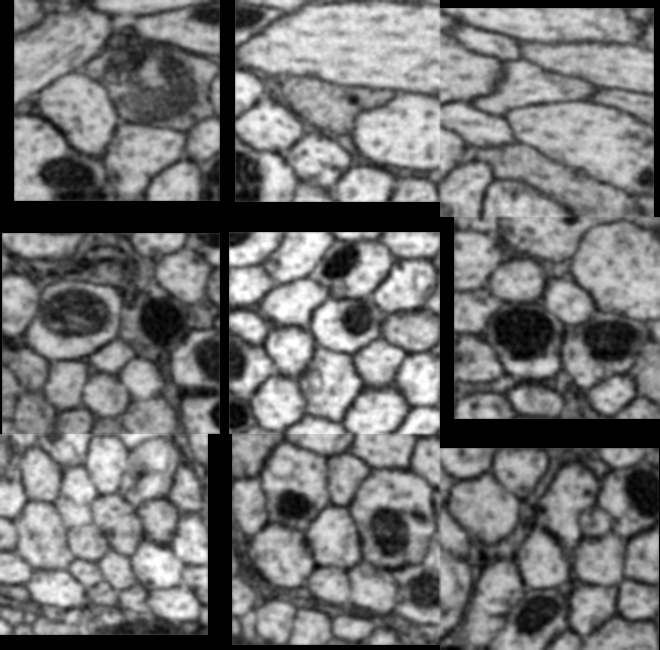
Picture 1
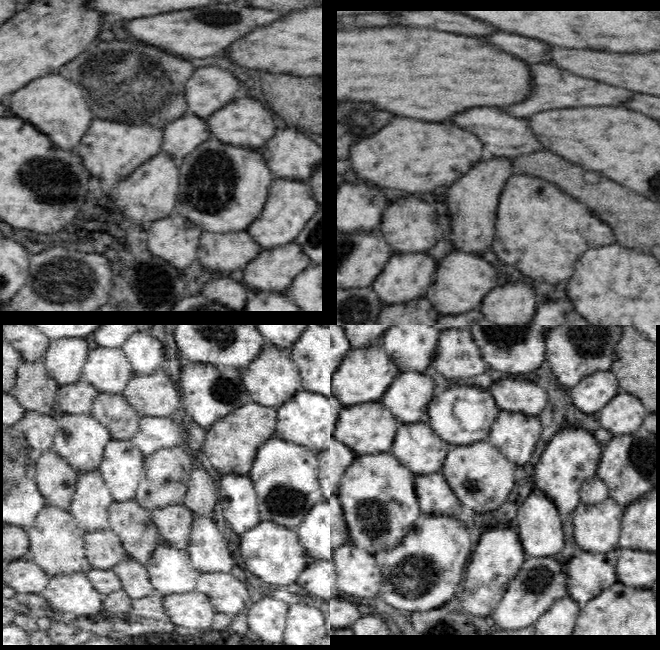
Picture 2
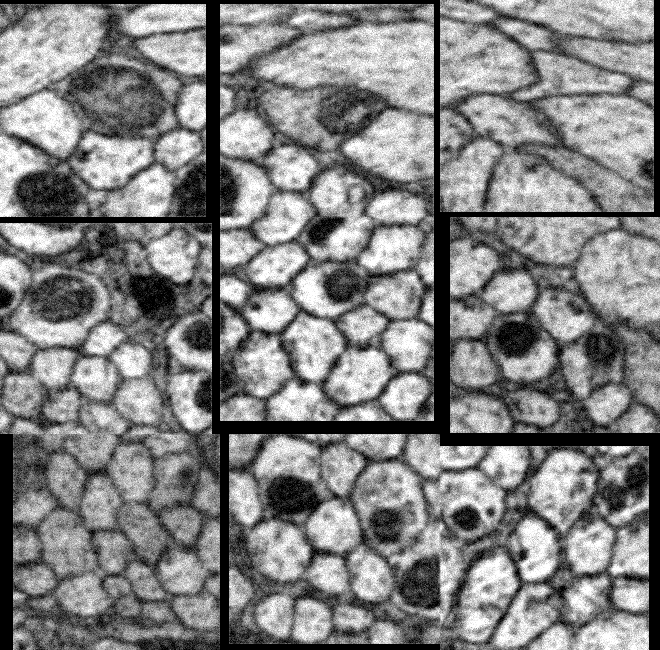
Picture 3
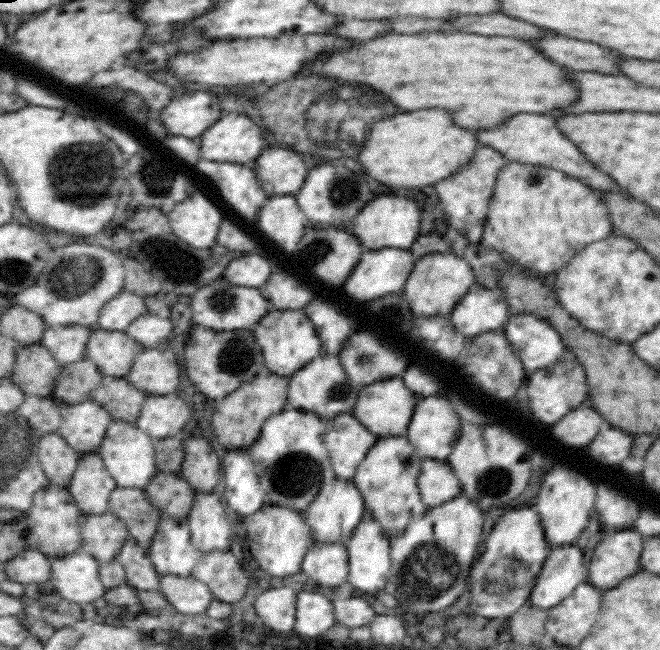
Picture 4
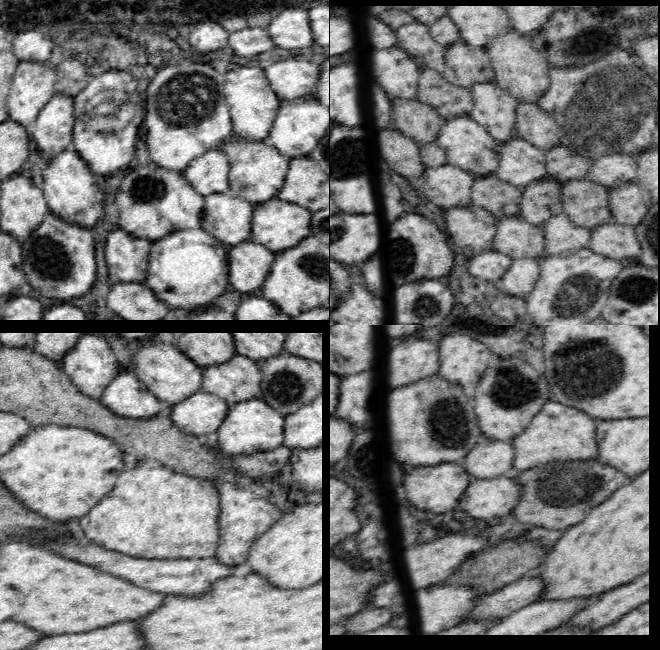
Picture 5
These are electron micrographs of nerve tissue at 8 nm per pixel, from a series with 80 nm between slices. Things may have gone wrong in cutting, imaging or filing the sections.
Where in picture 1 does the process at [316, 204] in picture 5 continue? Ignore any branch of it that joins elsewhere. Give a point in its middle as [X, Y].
[346, 471]

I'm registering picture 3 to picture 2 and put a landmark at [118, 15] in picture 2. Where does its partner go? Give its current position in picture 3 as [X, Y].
[112, 33]

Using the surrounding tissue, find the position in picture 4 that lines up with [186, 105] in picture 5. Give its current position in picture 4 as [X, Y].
[429, 562]

